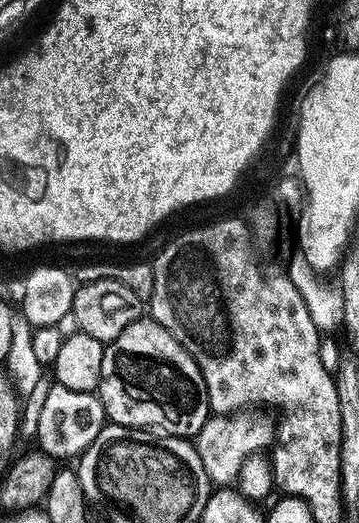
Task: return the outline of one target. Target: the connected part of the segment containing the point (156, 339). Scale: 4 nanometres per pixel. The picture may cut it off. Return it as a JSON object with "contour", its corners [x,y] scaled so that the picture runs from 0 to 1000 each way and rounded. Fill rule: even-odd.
{"contour":[[[390,610],[359,618],[326,648],[295,654],[281,686],[281,742],[270,757],[295,776],[292,790],[323,813],[365,813],[376,820],[415,820],[471,836],[538,839],[591,795],[571,725],[538,686],[529,665],[507,660],[454,614]]]}

